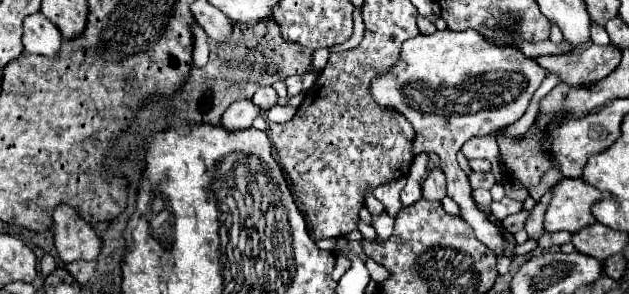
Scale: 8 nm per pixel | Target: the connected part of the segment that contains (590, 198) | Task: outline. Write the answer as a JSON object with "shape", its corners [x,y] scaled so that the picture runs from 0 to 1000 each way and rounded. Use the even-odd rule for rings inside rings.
{"shape":[[[892,609],[876,636],[876,684],[866,718],[863,779],[870,793],[882,786],[917,786],[917,772],[930,772],[930,759],[946,752],[936,731],[936,697],[949,690],[949,677],[965,677],[968,656],[949,650],[943,629],[924,609]]]}

